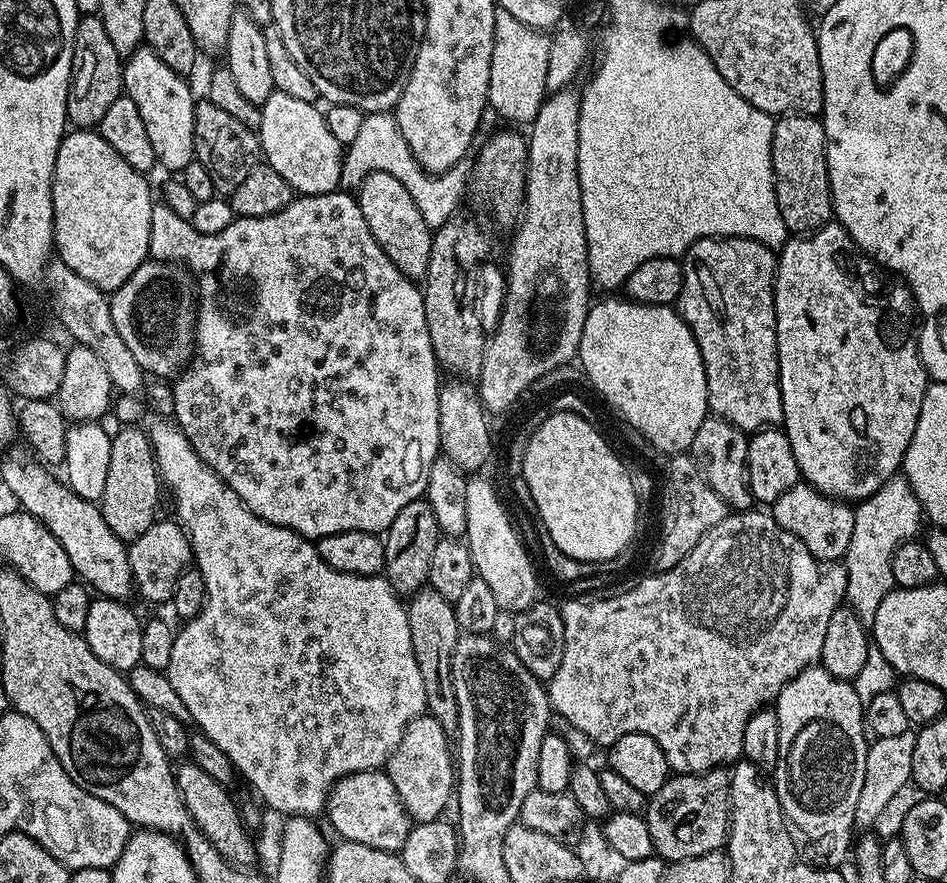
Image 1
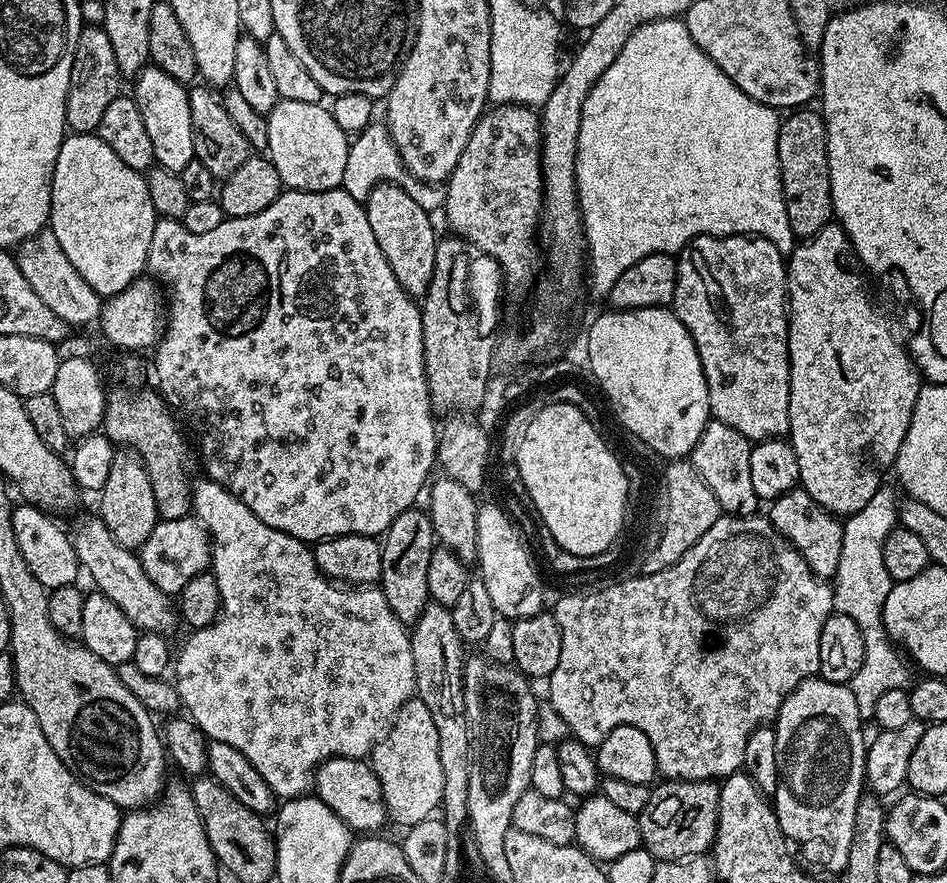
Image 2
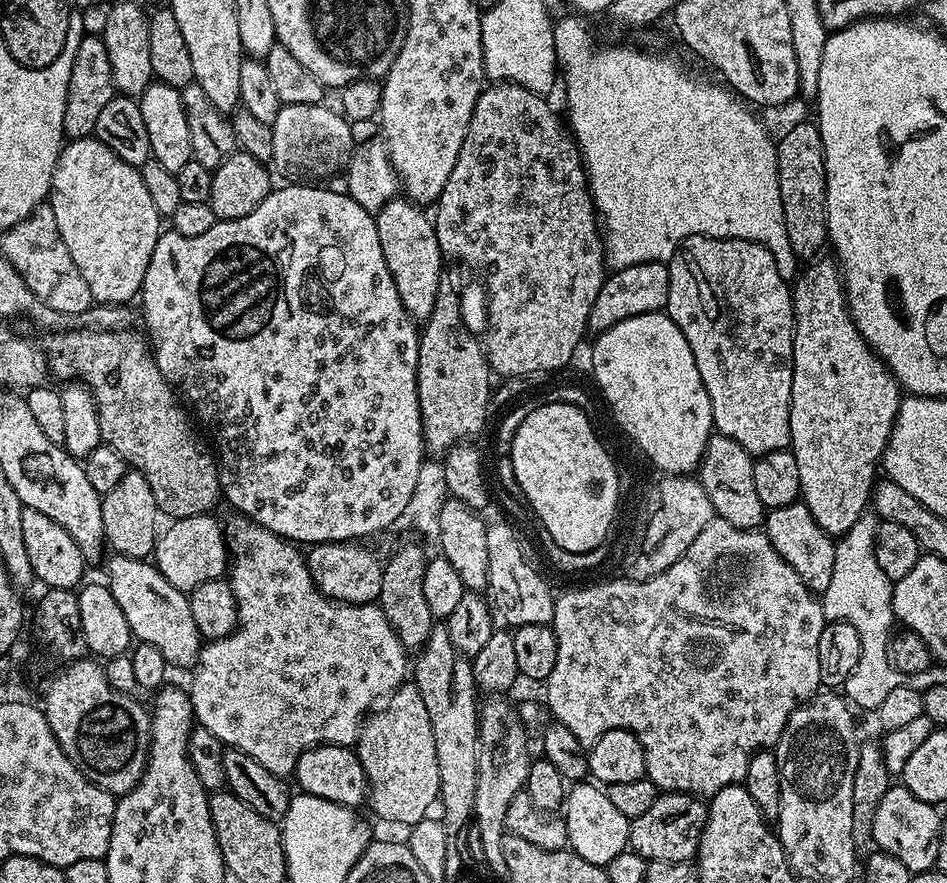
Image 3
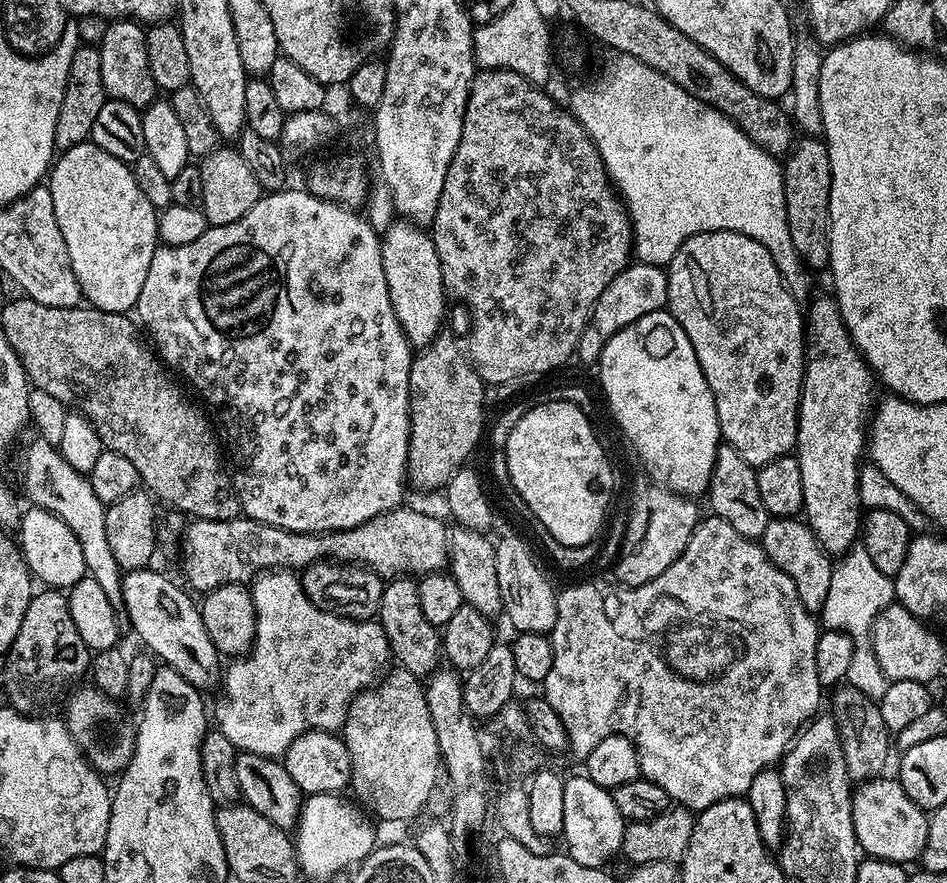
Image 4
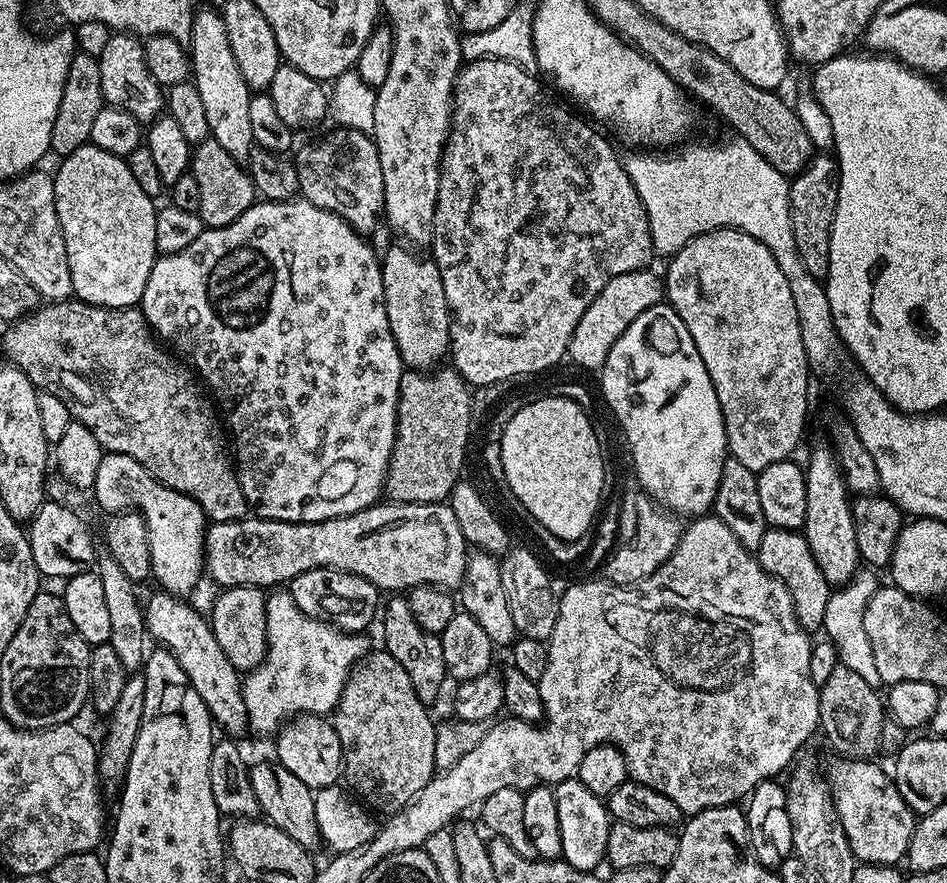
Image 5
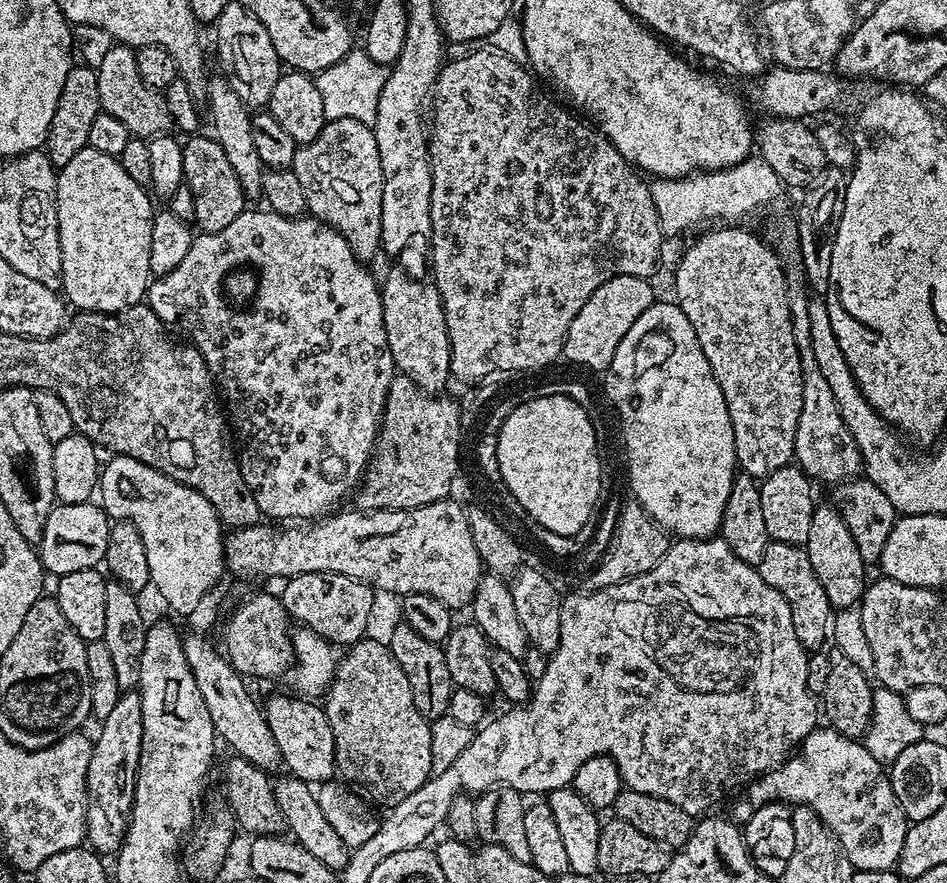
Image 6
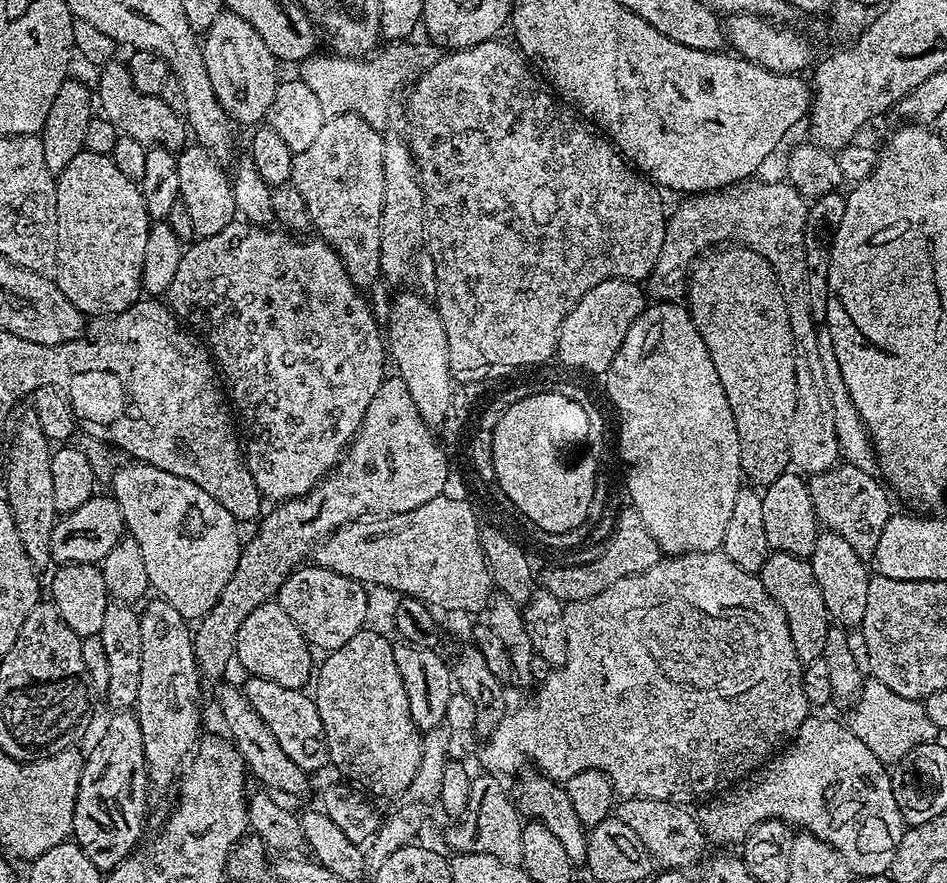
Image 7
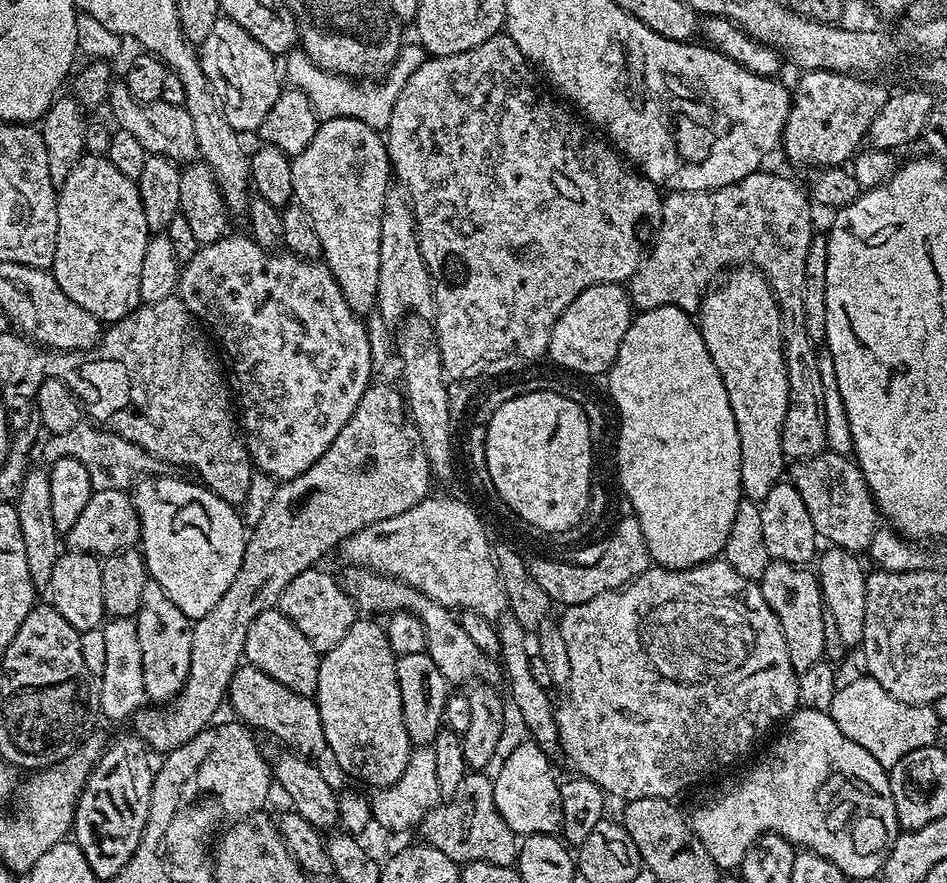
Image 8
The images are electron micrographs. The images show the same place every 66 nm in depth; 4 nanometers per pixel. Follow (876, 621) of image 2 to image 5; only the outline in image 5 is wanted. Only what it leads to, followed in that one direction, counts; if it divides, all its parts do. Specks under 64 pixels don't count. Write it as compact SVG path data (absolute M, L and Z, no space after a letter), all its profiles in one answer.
M861 570L851 582L841 584L829 595L826 602L826 618L824 619L823 635L833 644L840 655L840 663L868 682L870 686L881 687L878 665L874 662L874 649L870 646L870 637L866 634L866 606L870 598L874 598L878 587L877 573L872 570Z

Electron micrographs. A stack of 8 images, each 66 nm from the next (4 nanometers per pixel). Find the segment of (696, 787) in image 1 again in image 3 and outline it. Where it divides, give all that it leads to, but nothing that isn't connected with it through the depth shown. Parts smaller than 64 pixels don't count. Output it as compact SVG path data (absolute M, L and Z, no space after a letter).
M688 792L663 793L654 806L646 810L646 814L638 814L638 818L630 821L628 848L649 862L661 860L682 864L691 861L700 845L707 817L708 805L701 797L692 796Z

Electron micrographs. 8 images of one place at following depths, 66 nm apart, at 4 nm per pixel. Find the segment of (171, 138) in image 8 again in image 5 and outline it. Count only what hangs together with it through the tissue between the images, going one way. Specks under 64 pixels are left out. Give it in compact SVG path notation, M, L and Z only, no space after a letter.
M113 31L98 59L105 105L126 110L126 114L132 114L141 122L151 122L165 111L166 92L158 82L154 82L154 78L150 78L150 70L146 70L146 54L141 37L133 36L130 32Z

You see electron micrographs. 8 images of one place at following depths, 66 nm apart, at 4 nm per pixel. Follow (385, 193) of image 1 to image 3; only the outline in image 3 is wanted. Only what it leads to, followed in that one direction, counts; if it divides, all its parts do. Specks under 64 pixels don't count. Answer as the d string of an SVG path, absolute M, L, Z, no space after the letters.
M407 198L399 199L385 199L374 213L378 242L382 245L382 258L386 258L390 278L394 278L394 290L398 290L398 298L402 298L402 306L413 321L423 322L430 318L430 310L434 310L442 275L440 267L446 260L438 246L433 217L429 213L427 216L421 205Z

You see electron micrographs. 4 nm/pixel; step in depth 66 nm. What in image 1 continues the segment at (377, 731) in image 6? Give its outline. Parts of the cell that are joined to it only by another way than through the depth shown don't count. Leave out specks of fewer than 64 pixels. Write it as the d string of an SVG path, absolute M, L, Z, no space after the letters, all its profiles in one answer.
M429 714L414 718L408 723L394 754L390 754L386 771L390 782L394 782L394 790L398 790L402 806L413 821L441 819L445 815L444 807L453 803L457 773L454 771L450 736Z

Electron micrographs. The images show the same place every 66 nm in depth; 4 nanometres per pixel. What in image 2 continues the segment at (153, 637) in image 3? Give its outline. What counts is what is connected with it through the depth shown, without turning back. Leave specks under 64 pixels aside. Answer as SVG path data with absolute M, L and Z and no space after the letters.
M92 514L85 520L78 521L76 529L71 529L70 535L76 557L80 559L81 569L85 573L89 572L93 582L96 583L93 584L95 591L106 594L106 598L110 598L110 602L117 604L122 609L122 614L126 614L126 618L130 618L130 622L140 632L171 633L171 628L178 624L178 608L173 597L158 590L158 586L154 586L154 582L150 582L150 578L146 578L146 570L142 570L139 555L133 549L117 544L114 534L110 534L110 530L104 525L104 521L100 519L99 515Z

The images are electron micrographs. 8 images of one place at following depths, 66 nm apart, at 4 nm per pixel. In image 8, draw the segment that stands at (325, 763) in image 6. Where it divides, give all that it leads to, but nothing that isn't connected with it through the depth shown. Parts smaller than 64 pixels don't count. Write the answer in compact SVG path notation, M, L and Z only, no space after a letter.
M244 662L236 669L226 700L229 705L232 703L233 710L241 716L237 717L245 725L253 729L261 728L262 731L277 736L284 743L281 745L287 746L291 751L305 758L316 758L320 751L325 751L322 718L315 699L282 686L282 682L274 682L274 678L262 674L262 670L254 665Z

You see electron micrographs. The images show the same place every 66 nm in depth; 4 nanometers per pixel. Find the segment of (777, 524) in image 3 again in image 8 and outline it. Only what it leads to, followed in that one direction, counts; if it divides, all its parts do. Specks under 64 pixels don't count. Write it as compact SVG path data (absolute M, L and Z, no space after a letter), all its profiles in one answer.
M772 560L758 583L762 598L766 598L770 610L774 610L782 626L782 634L786 638L786 654L790 654L790 666L794 666L797 674L810 670L810 666L825 659L822 624L824 595L820 592L817 573L808 566Z

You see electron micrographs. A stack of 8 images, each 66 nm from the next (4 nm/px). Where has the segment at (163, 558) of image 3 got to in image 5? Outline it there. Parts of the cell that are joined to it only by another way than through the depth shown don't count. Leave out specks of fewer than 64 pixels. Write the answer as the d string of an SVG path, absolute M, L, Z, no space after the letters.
M377 502L371 508L358 510L358 514L326 522L245 518L212 524L204 534L204 567L221 589L272 590L311 568L337 568L366 578L388 594L400 594L423 584L456 590L464 577L469 552L470 545L464 541L462 526L458 526L448 502Z

